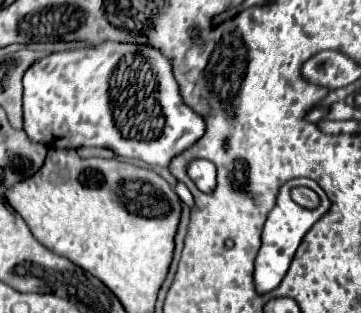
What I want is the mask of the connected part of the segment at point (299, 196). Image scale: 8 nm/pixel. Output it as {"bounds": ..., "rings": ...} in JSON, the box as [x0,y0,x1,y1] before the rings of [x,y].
{"bounds":[291,187,320,209],"rings":[[[307,187],[293,188],[291,190],[291,197],[294,202],[308,209],[316,208],[320,202],[318,195]]]}

